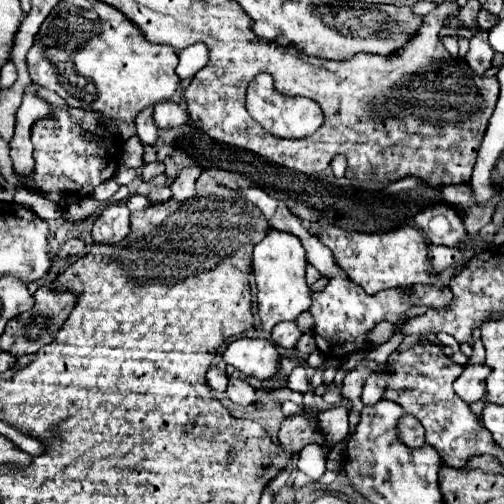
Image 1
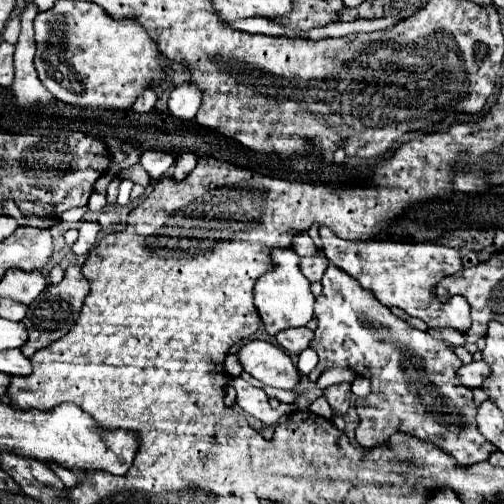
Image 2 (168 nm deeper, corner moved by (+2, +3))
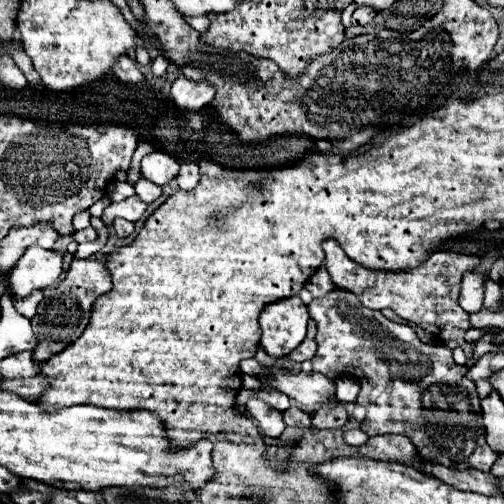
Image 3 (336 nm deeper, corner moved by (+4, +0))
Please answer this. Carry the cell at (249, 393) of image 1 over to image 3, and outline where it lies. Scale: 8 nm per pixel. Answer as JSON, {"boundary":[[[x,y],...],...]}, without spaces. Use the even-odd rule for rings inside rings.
{"boundary":[[[251,398],[247,402],[247,412],[251,414],[251,418],[257,422],[259,430],[265,434],[265,436],[271,436],[271,438],[277,438],[281,436],[281,432],[285,430],[285,422],[281,418],[281,412],[271,408],[269,404],[265,404],[263,400],[259,398]]]}

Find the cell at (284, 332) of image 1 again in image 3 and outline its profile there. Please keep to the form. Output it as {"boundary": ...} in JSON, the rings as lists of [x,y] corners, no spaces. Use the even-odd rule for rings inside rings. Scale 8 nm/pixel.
{"boundary":[[[305,338],[295,350],[291,350],[287,354],[287,358],[293,360],[293,362],[305,362],[305,360],[311,360],[315,356],[315,352],[317,352],[317,342]]]}

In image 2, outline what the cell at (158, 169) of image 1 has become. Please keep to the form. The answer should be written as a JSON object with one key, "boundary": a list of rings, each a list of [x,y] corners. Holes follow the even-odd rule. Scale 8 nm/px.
{"boundary":[[[143,151],[139,163],[141,163],[143,169],[157,181],[157,179],[161,179],[161,177],[167,173],[167,169],[175,163],[175,157],[173,157],[171,153],[163,153],[163,151]]]}

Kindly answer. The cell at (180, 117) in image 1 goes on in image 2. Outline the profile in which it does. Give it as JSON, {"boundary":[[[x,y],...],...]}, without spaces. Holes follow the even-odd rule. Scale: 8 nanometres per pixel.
{"boundary":[[[181,83],[171,91],[169,111],[173,113],[173,117],[191,121],[199,111],[199,107],[201,107],[201,89],[197,89],[197,85]]]}

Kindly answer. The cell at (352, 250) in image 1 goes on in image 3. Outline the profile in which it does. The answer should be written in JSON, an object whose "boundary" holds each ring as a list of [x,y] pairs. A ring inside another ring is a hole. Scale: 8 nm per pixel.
{"boundary":[[[323,240],[321,246],[325,252],[325,268],[331,274],[331,280],[337,288],[355,292],[361,304],[371,310],[391,308],[403,320],[421,326],[423,330],[445,342],[449,348],[463,348],[467,358],[473,356],[473,346],[465,342],[465,332],[471,328],[469,314],[457,304],[457,298],[461,288],[461,276],[465,270],[475,270],[475,266],[479,264],[477,256],[439,250],[431,252],[427,260],[417,268],[387,272],[387,270],[369,270],[357,264],[343,252],[343,248],[335,240]]]}

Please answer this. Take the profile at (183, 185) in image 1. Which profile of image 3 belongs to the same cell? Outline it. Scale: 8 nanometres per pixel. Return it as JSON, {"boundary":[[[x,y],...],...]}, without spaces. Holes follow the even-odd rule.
{"boundary":[[[183,162],[177,174],[177,184],[183,190],[193,190],[199,182],[199,166],[195,162]]]}

